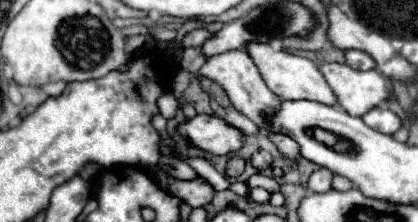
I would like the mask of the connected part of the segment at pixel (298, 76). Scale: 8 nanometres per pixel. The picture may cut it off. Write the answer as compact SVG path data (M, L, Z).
M247 42L247 52L253 58L255 66L259 68L261 78L265 80L265 84L269 86L271 92L275 92L279 98L283 100L317 100L323 102L327 106L335 106L335 94L331 92L331 88L327 86L321 70L315 66L315 62L303 58L303 56L295 56L289 54L285 50L275 50L271 48L271 44L263 44L263 42Z

